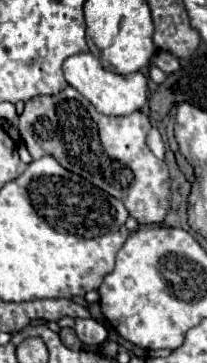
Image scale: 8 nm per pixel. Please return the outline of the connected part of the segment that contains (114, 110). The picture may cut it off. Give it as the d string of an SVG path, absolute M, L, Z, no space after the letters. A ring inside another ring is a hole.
M78 53L64 61L64 77L66 81L78 89L98 113L104 115L130 115L138 111L148 101L148 77L140 71L130 75L118 75L100 65L100 61L92 53Z

